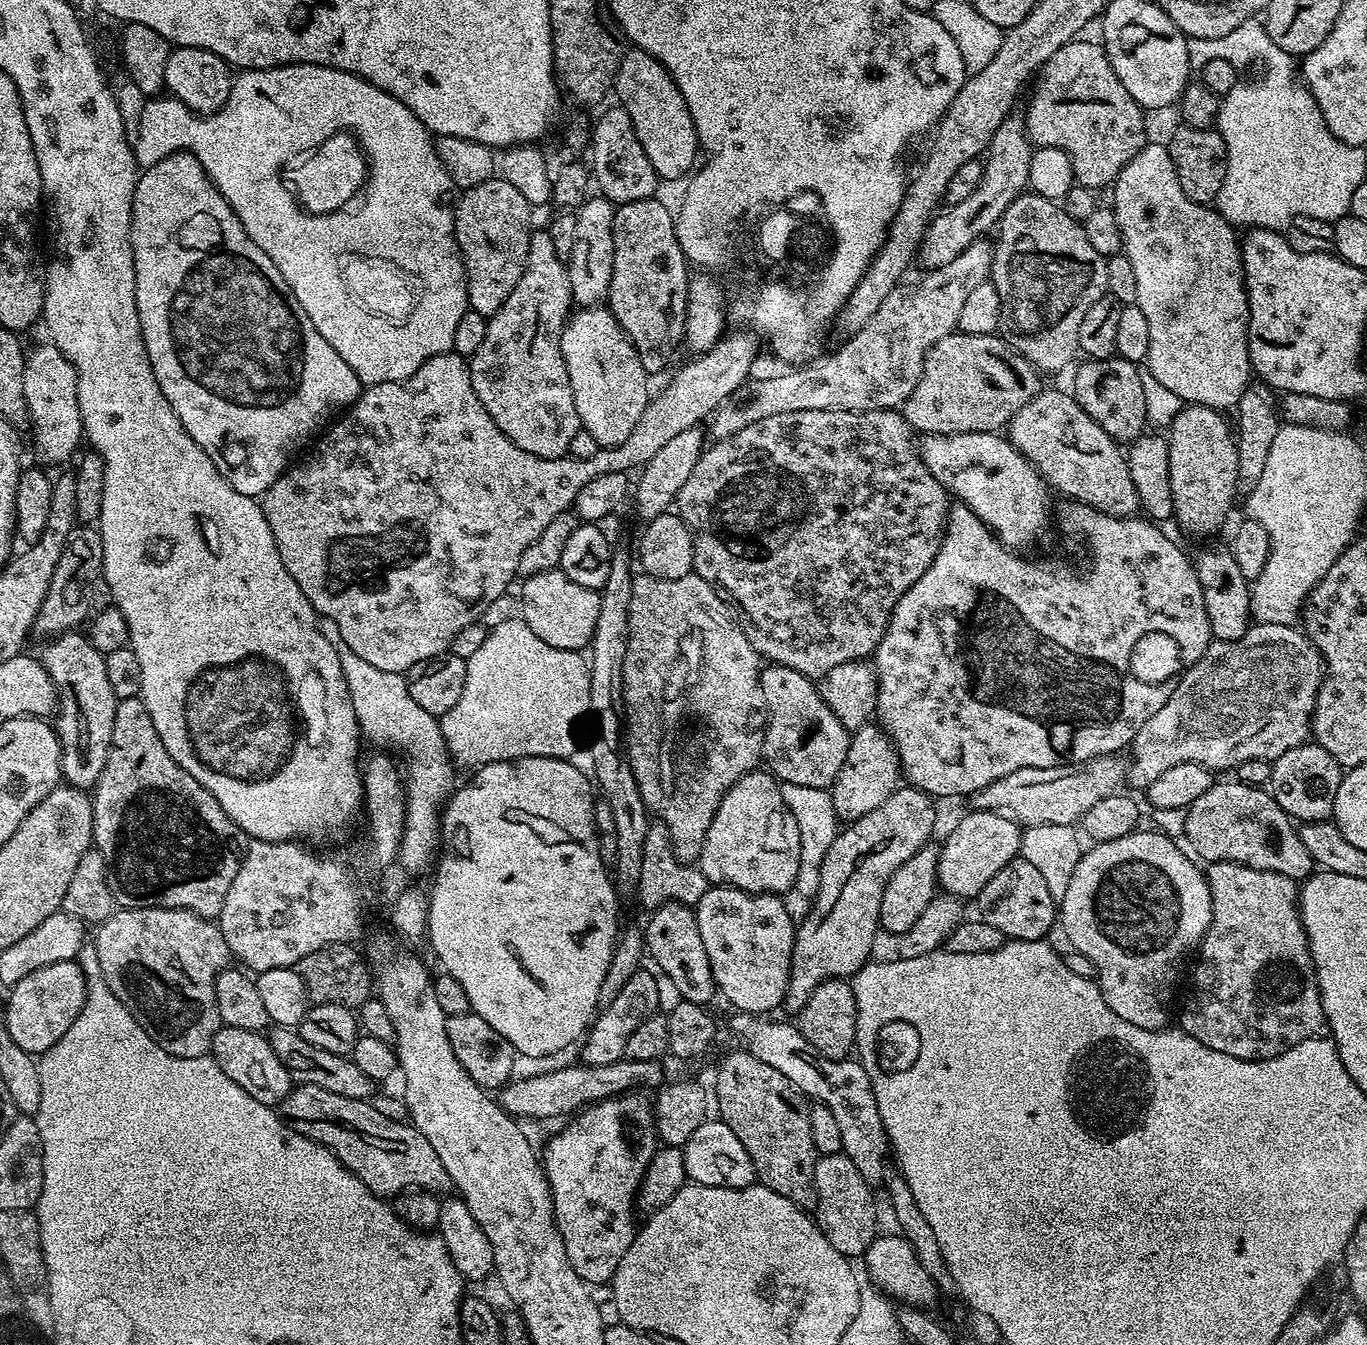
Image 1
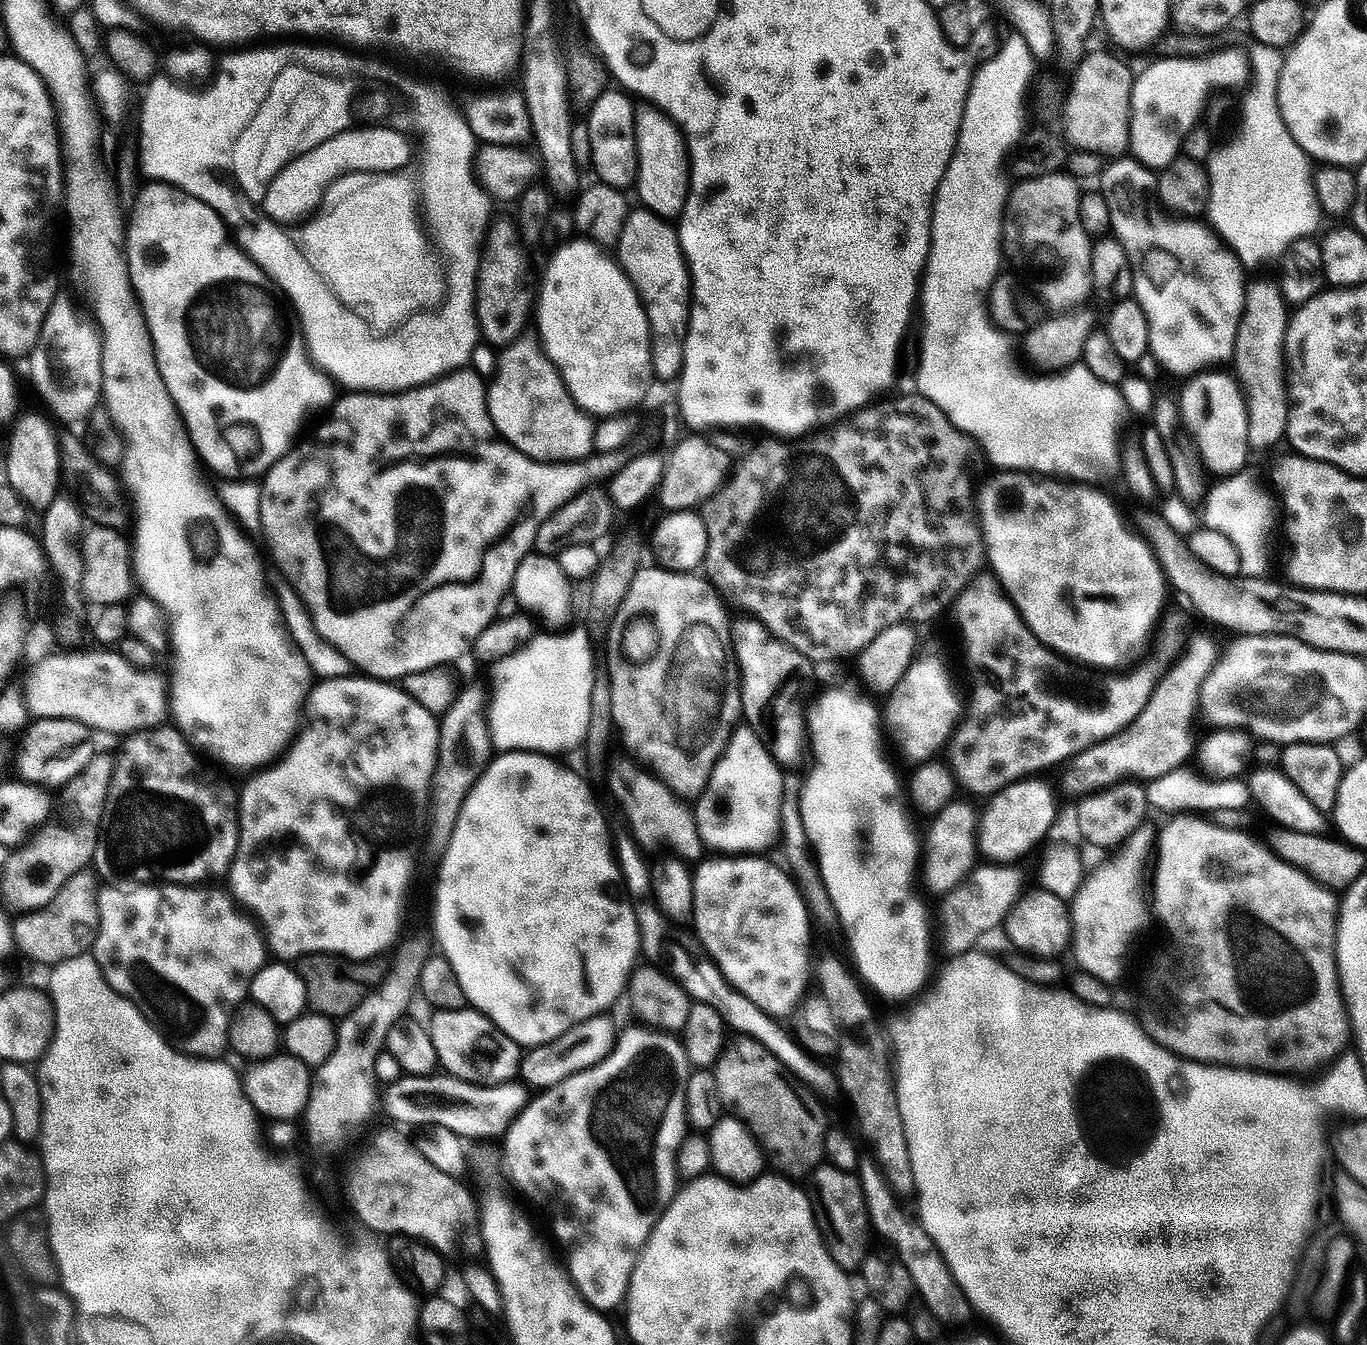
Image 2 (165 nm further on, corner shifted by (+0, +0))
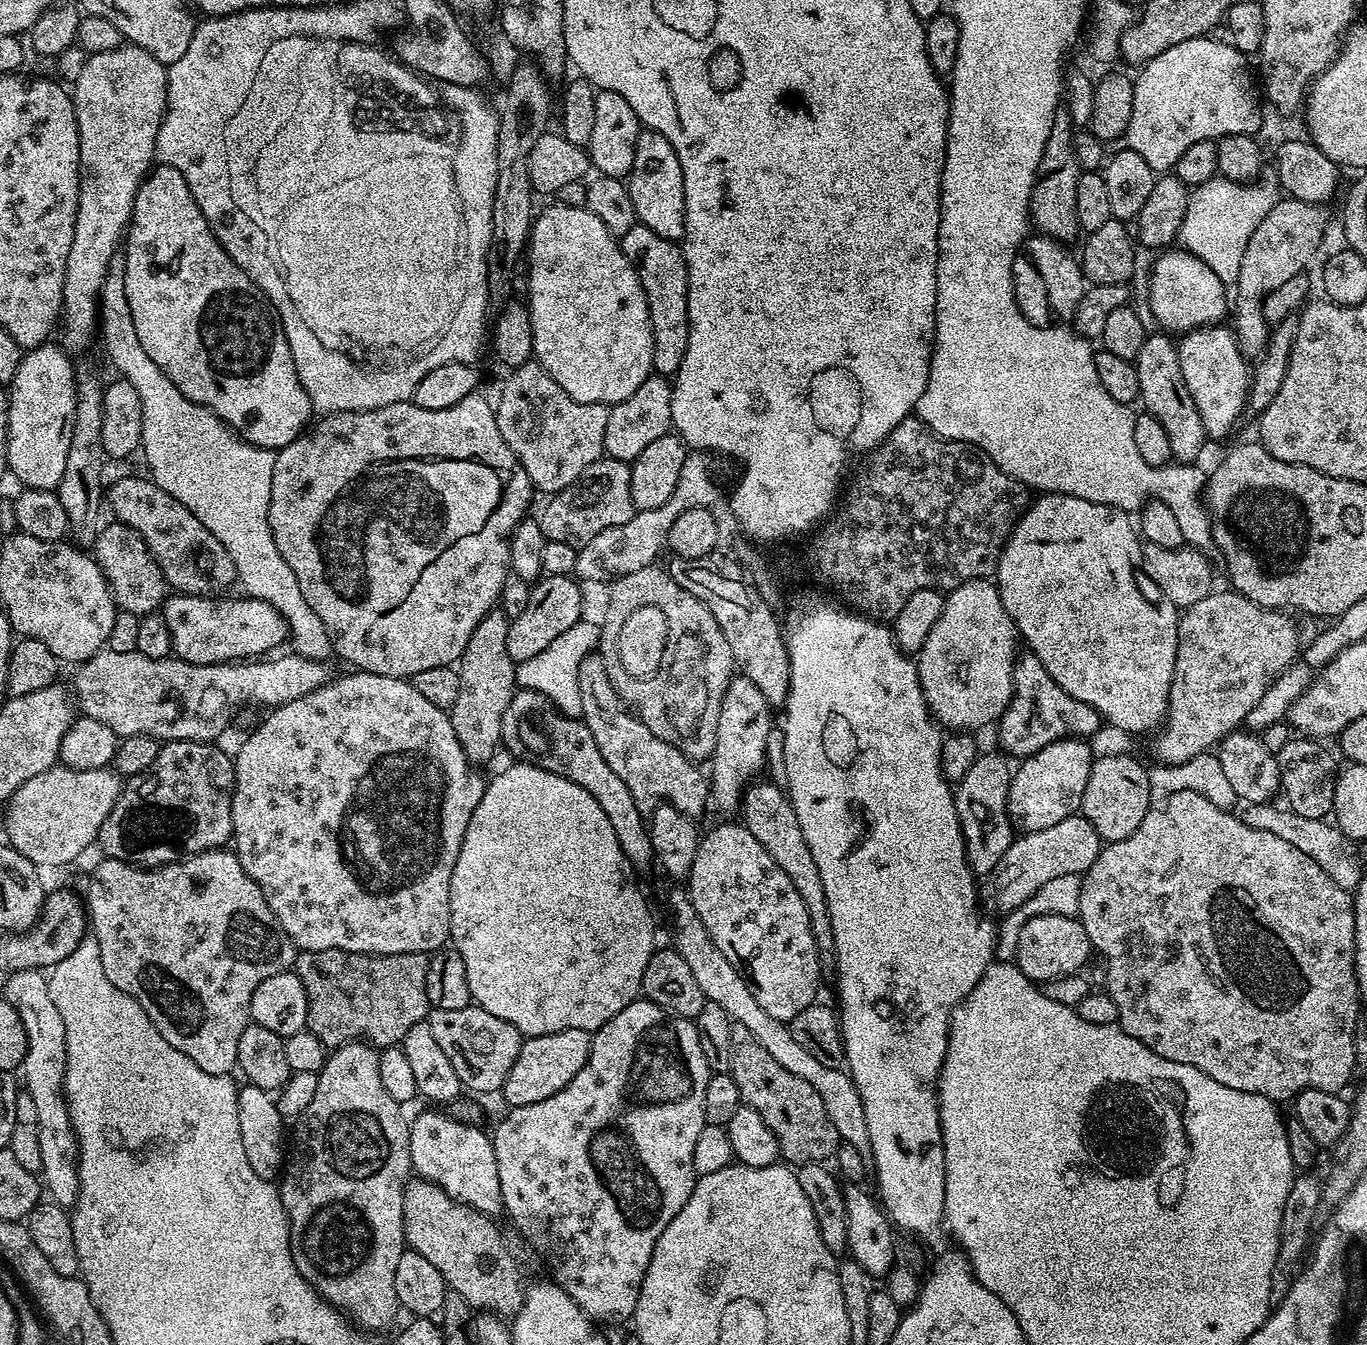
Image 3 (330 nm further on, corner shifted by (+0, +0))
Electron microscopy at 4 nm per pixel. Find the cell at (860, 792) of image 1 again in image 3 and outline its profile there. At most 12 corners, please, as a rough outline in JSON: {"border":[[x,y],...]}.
{"border":[[991,579],[944,596],[915,661],[948,730],[999,721],[1016,626]]}

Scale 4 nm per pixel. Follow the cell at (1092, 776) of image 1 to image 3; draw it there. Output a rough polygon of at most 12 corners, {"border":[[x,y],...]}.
{"border":[[1216,590],[1180,616],[1155,759],[1237,731],[1297,659],[1283,611]]}

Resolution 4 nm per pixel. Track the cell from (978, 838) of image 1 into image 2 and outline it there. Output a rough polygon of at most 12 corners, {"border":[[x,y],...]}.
{"border":[[1040,778],[987,797],[976,847],[1008,866],[1047,834],[1056,802]]}

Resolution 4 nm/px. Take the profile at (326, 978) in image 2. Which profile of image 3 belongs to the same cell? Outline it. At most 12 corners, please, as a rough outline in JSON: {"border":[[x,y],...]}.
{"border":[[301,951],[307,1031],[329,1050],[425,1023],[423,952]]}

